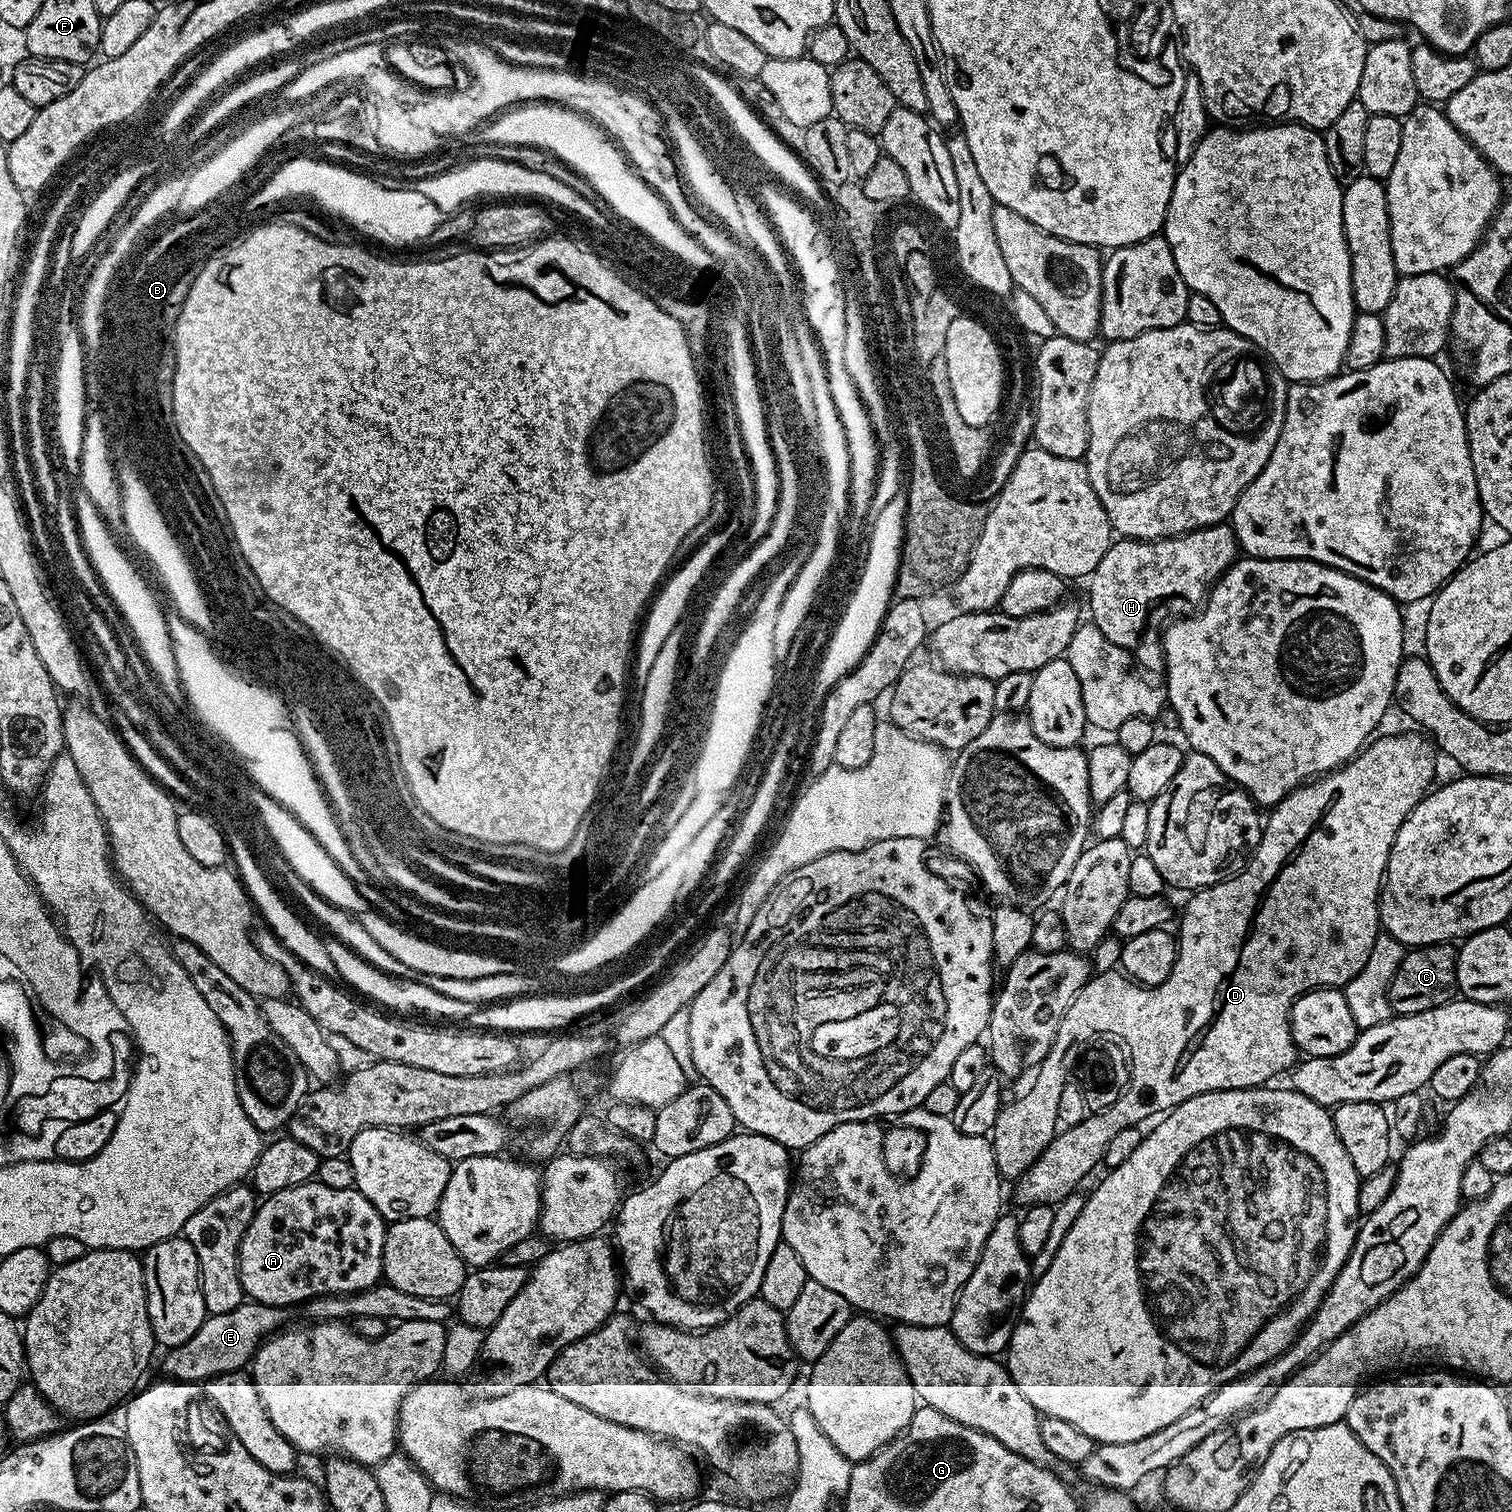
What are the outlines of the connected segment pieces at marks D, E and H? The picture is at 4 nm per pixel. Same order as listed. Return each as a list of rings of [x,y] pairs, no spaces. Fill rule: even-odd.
[[[1416,731],[1416,732],[1408,732],[1408,733],[1406,733],[1406,734],[1405,734],[1405,736],[1380,736],[1380,735],[1377,735],[1377,736],[1376,736],[1376,737],[1375,737],[1375,739],[1373,739],[1373,740],[1372,740],[1372,741],[1371,741],[1371,743],[1369,743],[1369,744],[1368,744],[1368,745],[1367,745],[1367,746],[1365,746],[1365,747],[1363,747],[1363,748],[1361,748],[1361,750],[1360,750],[1360,753],[1359,753],[1359,754],[1357,754],[1357,755],[1356,755],[1356,757],[1354,757],[1354,758],[1353,758],[1353,760],[1349,760],[1349,761],[1348,761],[1348,763],[1347,763],[1347,764],[1341,764],[1341,765],[1340,765],[1340,767],[1338,767],[1338,768],[1336,768],[1336,769],[1335,769],[1335,770],[1333,770],[1333,772],[1325,772],[1325,773],[1324,773],[1324,775],[1322,775],[1322,776],[1317,776],[1317,777],[1315,777],[1315,778],[1313,778],[1313,779],[1311,779],[1311,780],[1309,780],[1309,781],[1308,781],[1308,783],[1306,783],[1306,784],[1302,784],[1302,785],[1300,785],[1300,787],[1299,787],[1299,788],[1296,788],[1296,789],[1294,789],[1294,790],[1293,790],[1293,791],[1292,791],[1292,792],[1291,792],[1291,793],[1290,793],[1290,794],[1286,794],[1286,798],[1282,798],[1282,799],[1281,799],[1281,800],[1280,800],[1280,801],[1279,801],[1279,803],[1277,803],[1277,804],[1276,804],[1276,805],[1275,805],[1275,806],[1274,806],[1274,807],[1273,807],[1273,808],[1272,808],[1272,809],[1271,809],[1271,811],[1269,811],[1269,812],[1272,812],[1272,813],[1270,813],[1270,814],[1269,814],[1269,816],[1268,816],[1268,813],[1267,813],[1267,816],[1266,816],[1266,823],[1265,823],[1265,824],[1264,824],[1264,825],[1263,825],[1263,828],[1262,828],[1262,831],[1261,831],[1261,833],[1260,833],[1260,844],[1259,844],[1259,845],[1258,845],[1258,846],[1257,846],[1257,847],[1256,847],[1256,851],[1255,851],[1255,853],[1254,853],[1254,855],[1253,855],[1253,856],[1252,856],[1252,857],[1251,857],[1251,859],[1249,859],[1249,860],[1248,860],[1248,861],[1247,861],[1247,863],[1245,863],[1245,865],[1244,865],[1244,867],[1243,867],[1243,869],[1242,869],[1242,870],[1241,870],[1241,871],[1239,871],[1239,872],[1237,872],[1237,873],[1235,873],[1235,874],[1233,874],[1233,875],[1231,875],[1231,876],[1229,876],[1229,877],[1228,877],[1228,879],[1226,879],[1226,880],[1223,880],[1223,881],[1222,881],[1222,882],[1218,882],[1218,883],[1217,883],[1217,884],[1211,884],[1211,885],[1210,885],[1210,887],[1208,887],[1208,888],[1202,888],[1202,889],[1199,889],[1199,890],[1196,890],[1196,891],[1193,891],[1193,892],[1192,892],[1192,893],[1191,893],[1191,895],[1189,895],[1189,896],[1192,896],[1192,897],[1190,897],[1190,898],[1189,898],[1189,900],[1188,900],[1188,905],[1186,905],[1186,906],[1185,906],[1185,908],[1184,908],[1184,913],[1182,913],[1182,914],[1181,914],[1181,916],[1180,916],[1180,913],[1179,913],[1179,916],[1178,916],[1178,924],[1179,924],[1179,920],[1180,920],[1180,932],[1179,932],[1179,931],[1178,931],[1178,943],[1177,943],[1177,946],[1176,946],[1176,961],[1175,961],[1175,962],[1174,962],[1174,966],[1173,966],[1173,967],[1172,967],[1172,969],[1171,969],[1171,970],[1170,970],[1170,974],[1169,974],[1169,975],[1168,975],[1168,977],[1167,977],[1167,978],[1166,978],[1166,982],[1162,982],[1162,983],[1161,983],[1161,984],[1158,984],[1158,985],[1155,985],[1155,986],[1145,986],[1145,985],[1143,985],[1143,984],[1138,984],[1138,983],[1136,983],[1136,981],[1135,981],[1135,980],[1133,980],[1133,979],[1131,979],[1131,978],[1129,978],[1129,977],[1128,977],[1128,976],[1127,976],[1127,975],[1125,975],[1125,973],[1124,973],[1124,972],[1123,972],[1123,971],[1120,971],[1120,970],[1113,970],[1113,971],[1111,971],[1111,972],[1108,972],[1108,973],[1102,973],[1102,974],[1096,974],[1096,975],[1093,975],[1093,976],[1092,976],[1092,977],[1091,977],[1091,978],[1090,978],[1090,979],[1089,979],[1089,980],[1088,980],[1088,981],[1087,981],[1087,982],[1086,982],[1086,983],[1085,983],[1085,984],[1084,984],[1084,985],[1083,985],[1083,986],[1082,986],[1082,990],[1081,990],[1081,991],[1080,991],[1080,992],[1079,992],[1079,993],[1078,993],[1078,995],[1077,995],[1077,996],[1076,996],[1076,997],[1075,997],[1075,998],[1074,998],[1074,1002],[1073,1002],[1073,1003],[1072,1003],[1072,1005],[1071,1005],[1071,1006],[1069,1006],[1069,1007],[1068,1007],[1068,1009],[1067,1009],[1067,1010],[1066,1010],[1066,1014],[1065,1014],[1065,1015],[1064,1015],[1064,1017],[1063,1017],[1063,1018],[1062,1018],[1062,1026],[1058,1026],[1058,1038],[1054,1038],[1054,1046],[1050,1046],[1050,1054],[1046,1054],[1046,1058],[1045,1058],[1045,1059],[1044,1059],[1044,1061],[1042,1061],[1042,1062],[1041,1062],[1041,1064],[1040,1064],[1040,1065],[1039,1065],[1039,1066],[1038,1066],[1038,1067],[1037,1067],[1037,1068],[1036,1068],[1036,1069],[1035,1069],[1035,1072],[1034,1072],[1034,1075],[1036,1075],[1036,1077],[1034,1077],[1034,1078],[1033,1078],[1033,1080],[1032,1080],[1032,1085],[1030,1085],[1030,1086],[1029,1086],[1029,1088],[1028,1088],[1028,1089],[1026,1089],[1026,1090],[1025,1090],[1025,1092],[1024,1092],[1024,1093],[1022,1093],[1022,1094],[1021,1094],[1021,1096],[1020,1096],[1020,1097],[1018,1097],[1018,1098],[1017,1098],[1017,1100],[1012,1100],[1012,1101],[1010,1101],[1010,1102],[1009,1102],[1009,1104],[1008,1104],[1008,1101],[1007,1101],[1007,1103],[1005,1103],[1005,1104],[1004,1104],[1004,1105],[1003,1105],[1003,1107],[1001,1107],[1001,1110],[1000,1110],[1000,1113],[999,1113],[999,1114],[998,1114],[998,1118],[997,1118],[997,1119],[996,1119],[996,1121],[995,1121],[995,1122],[994,1122],[994,1126],[993,1126],[993,1127],[992,1127],[992,1131],[991,1131],[991,1133],[990,1133],[990,1139],[991,1139],[991,1142],[992,1142],[992,1153],[993,1153],[993,1154],[994,1154],[994,1158],[995,1158],[995,1159],[996,1159],[996,1169],[997,1169],[997,1170],[999,1170],[999,1171],[1000,1171],[1000,1175],[1001,1175],[1001,1177],[1003,1177],[1003,1179],[1004,1179],[1004,1180],[1005,1180],[1005,1181],[1008,1181],[1008,1180],[1016,1180],[1016,1179],[1018,1179],[1018,1178],[1019,1178],[1019,1176],[1020,1176],[1020,1175],[1022,1175],[1022,1174],[1023,1174],[1023,1172],[1025,1172],[1025,1173],[1024,1173],[1024,1174],[1023,1174],[1023,1175],[1022,1175],[1022,1176],[1021,1176],[1021,1177],[1020,1177],[1020,1178],[1019,1178],[1019,1180],[1018,1180],[1018,1182],[1017,1182],[1017,1184],[1016,1184],[1016,1186],[1015,1186],[1015,1188],[1014,1188],[1014,1198],[1015,1198],[1015,1200],[1016,1200],[1016,1201],[1017,1201],[1017,1202],[1018,1202],[1018,1203],[1020,1203],[1020,1204],[1022,1204],[1022,1205],[1024,1205],[1024,1206],[1036,1206],[1036,1205],[1038,1205],[1038,1204],[1048,1204],[1048,1205],[1047,1205],[1047,1206],[1054,1206],[1054,1205],[1056,1205],[1056,1204],[1058,1204],[1058,1203],[1060,1203],[1060,1202],[1061,1202],[1061,1201],[1063,1201],[1063,1200],[1065,1200],[1065,1199],[1066,1199],[1066,1197],[1068,1197],[1068,1196],[1069,1196],[1069,1195],[1070,1195],[1070,1194],[1071,1194],[1071,1193],[1072,1193],[1072,1192],[1075,1192],[1075,1191],[1077,1191],[1077,1188],[1078,1188],[1078,1187],[1079,1187],[1079,1186],[1080,1186],[1080,1185],[1078,1185],[1078,1184],[1079,1184],[1079,1183],[1080,1183],[1080,1182],[1081,1182],[1081,1181],[1082,1181],[1082,1180],[1083,1180],[1083,1179],[1084,1179],[1084,1178],[1085,1178],[1085,1177],[1086,1177],[1086,1176],[1087,1176],[1087,1175],[1088,1175],[1088,1174],[1089,1174],[1089,1173],[1090,1173],[1090,1172],[1091,1172],[1091,1171],[1092,1171],[1092,1170],[1093,1170],[1093,1169],[1094,1169],[1094,1168],[1095,1168],[1095,1166],[1098,1166],[1098,1165],[1099,1165],[1099,1164],[1100,1164],[1100,1163],[1101,1163],[1101,1161],[1102,1161],[1102,1156],[1103,1156],[1103,1154],[1104,1154],[1104,1153],[1105,1153],[1105,1150],[1106,1150],[1106,1146],[1108,1146],[1108,1143],[1109,1143],[1109,1142],[1110,1142],[1110,1140],[1112,1140],[1112,1138],[1113,1138],[1113,1137],[1114,1137],[1114,1135],[1115,1135],[1115,1134],[1118,1134],[1118,1132],[1119,1132],[1119,1131],[1120,1131],[1120,1130],[1122,1130],[1122,1129],[1123,1129],[1123,1128],[1131,1128],[1131,1127],[1133,1127],[1133,1126],[1140,1126],[1140,1125],[1143,1125],[1143,1123],[1142,1123],[1142,1122],[1143,1122],[1143,1120],[1148,1120],[1148,1119],[1150,1119],[1150,1118],[1151,1118],[1151,1116],[1156,1116],[1156,1115],[1157,1115],[1157,1116],[1156,1116],[1156,1117],[1159,1117],[1159,1116],[1160,1116],[1160,1115],[1161,1115],[1161,1114],[1167,1114],[1167,1113],[1169,1113],[1169,1112],[1171,1112],[1171,1111],[1172,1111],[1172,1109],[1173,1109],[1173,1108],[1177,1108],[1177,1106],[1179,1106],[1179,1104],[1181,1104],[1181,1103],[1182,1103],[1182,1102],[1186,1102],[1186,1101],[1187,1101],[1187,1100],[1189,1100],[1189,1099],[1190,1099],[1190,1098],[1194,1098],[1194,1097],[1195,1097],[1195,1096],[1197,1096],[1197,1095],[1198,1095],[1198,1094],[1206,1094],[1206,1093],[1207,1093],[1207,1092],[1221,1092],[1221,1091],[1222,1091],[1222,1090],[1226,1090],[1226,1089],[1227,1089],[1227,1088],[1259,1088],[1259,1087],[1261,1087],[1261,1086],[1264,1086],[1264,1085],[1267,1085],[1267,1084],[1268,1084],[1268,1083],[1269,1083],[1269,1082],[1272,1082],[1272,1081],[1275,1081],[1275,1080],[1272,1080],[1272,1079],[1274,1079],[1274,1078],[1275,1078],[1275,1076],[1276,1076],[1276,1075],[1278,1075],[1278,1074],[1279,1074],[1279,1072],[1280,1072],[1280,1071],[1282,1071],[1282,1070],[1283,1070],[1283,1068],[1285,1068],[1285,1070],[1288,1070],[1288,1069],[1291,1069],[1291,1068],[1292,1068],[1292,1067],[1293,1067],[1293,1065],[1295,1065],[1295,1064],[1296,1064],[1296,1063],[1297,1063],[1297,1060],[1298,1060],[1298,1049],[1297,1049],[1297,1047],[1296,1047],[1296,1043],[1295,1043],[1295,1042],[1294,1042],[1294,1038],[1293,1038],[1293,1037],[1292,1037],[1292,1021],[1291,1021],[1291,1019],[1292,1019],[1292,1007],[1293,1007],[1293,1006],[1294,1006],[1294,1002],[1295,1002],[1295,1001],[1296,1001],[1296,1000],[1297,1000],[1297,999],[1298,999],[1298,998],[1299,998],[1299,996],[1301,996],[1301,994],[1303,994],[1303,992],[1313,992],[1313,991],[1314,991],[1314,990],[1315,990],[1315,989],[1316,989],[1316,988],[1340,988],[1340,987],[1341,987],[1341,986],[1345,986],[1345,985],[1346,985],[1346,984],[1348,984],[1348,983],[1350,983],[1350,982],[1351,982],[1351,980],[1352,980],[1352,979],[1354,979],[1354,978],[1355,978],[1355,976],[1356,976],[1356,975],[1358,975],[1358,974],[1359,974],[1359,971],[1360,971],[1360,970],[1362,970],[1362,968],[1363,968],[1363,967],[1364,967],[1364,965],[1365,965],[1365,964],[1367,964],[1367,958],[1369,958],[1369,956],[1370,956],[1370,950],[1372,950],[1372,949],[1374,949],[1374,942],[1375,942],[1375,938],[1376,938],[1376,936],[1377,936],[1377,935],[1379,935],[1379,934],[1380,934],[1380,933],[1381,933],[1381,932],[1382,932],[1382,929],[1381,929],[1381,926],[1380,926],[1380,890],[1381,890],[1381,887],[1382,887],[1382,885],[1383,885],[1383,883],[1384,883],[1384,874],[1385,874],[1385,872],[1387,872],[1387,871],[1388,871],[1388,859],[1389,859],[1389,858],[1390,858],[1390,850],[1391,850],[1391,849],[1392,849],[1392,847],[1393,847],[1393,846],[1394,846],[1394,838],[1395,838],[1395,837],[1396,837],[1396,835],[1397,835],[1397,834],[1398,834],[1398,830],[1399,830],[1399,829],[1400,829],[1400,827],[1401,827],[1401,826],[1402,826],[1402,822],[1403,822],[1403,821],[1404,821],[1404,820],[1405,820],[1405,819],[1406,819],[1406,817],[1408,817],[1408,815],[1410,815],[1410,814],[1411,814],[1411,812],[1412,812],[1412,811],[1413,811],[1413,810],[1414,810],[1414,806],[1415,806],[1415,805],[1416,805],[1416,803],[1418,803],[1418,802],[1419,802],[1419,800],[1420,800],[1420,799],[1422,799],[1422,797],[1423,797],[1423,796],[1424,796],[1424,795],[1425,795],[1425,794],[1426,794],[1426,793],[1427,793],[1427,792],[1428,792],[1428,791],[1429,791],[1429,788],[1430,788],[1430,785],[1431,785],[1431,784],[1432,784],[1432,783],[1433,783],[1433,781],[1432,781],[1432,782],[1431,782],[1431,780],[1432,780],[1432,779],[1434,779],[1434,778],[1435,778],[1435,776],[1436,776],[1436,756],[1437,756],[1437,753],[1436,753],[1436,752],[1435,752],[1435,751],[1434,751],[1434,745],[1433,745],[1433,743],[1432,743],[1432,741],[1431,741],[1431,739],[1428,739],[1428,738],[1425,738],[1425,737],[1424,737],[1424,736],[1423,736],[1423,735],[1421,735],[1421,733],[1420,733],[1420,732],[1419,732],[1419,731]],[[1095,1036],[1104,1036],[1104,1037],[1100,1037],[1100,1038],[1119,1038],[1119,1039],[1120,1039],[1120,1040],[1121,1040],[1121,1041],[1122,1041],[1122,1044],[1123,1044],[1123,1047],[1124,1047],[1124,1048],[1125,1048],[1125,1049],[1126,1049],[1126,1056],[1127,1056],[1127,1059],[1128,1059],[1128,1060],[1129,1060],[1129,1061],[1130,1061],[1130,1071],[1129,1071],[1129,1073],[1128,1073],[1128,1087],[1127,1087],[1127,1088],[1125,1088],[1125,1089],[1124,1089],[1124,1093],[1123,1093],[1123,1094],[1122,1094],[1122,1095],[1121,1095],[1121,1096],[1120,1096],[1120,1097],[1119,1097],[1119,1098],[1118,1098],[1118,1102],[1114,1102],[1114,1106],[1110,1106],[1110,1107],[1109,1107],[1109,1108],[1107,1108],[1107,1109],[1106,1109],[1106,1110],[1104,1110],[1104,1111],[1102,1111],[1102,1112],[1100,1112],[1100,1113],[1097,1113],[1097,1114],[1090,1114],[1090,1115],[1087,1115],[1087,1116],[1085,1116],[1085,1117],[1086,1117],[1086,1118],[1084,1118],[1084,1119],[1082,1119],[1082,1120],[1081,1120],[1081,1121],[1080,1121],[1080,1122],[1078,1122],[1078,1123],[1076,1123],[1076,1124],[1075,1124],[1075,1125],[1074,1125],[1074,1126],[1072,1126],[1072,1127],[1070,1127],[1070,1128],[1069,1128],[1069,1129],[1068,1129],[1068,1130],[1066,1130],[1066,1131],[1064,1131],[1064,1132],[1063,1132],[1063,1133],[1062,1133],[1062,1134],[1060,1134],[1060,1135],[1058,1135],[1058,1136],[1057,1136],[1057,1137],[1056,1137],[1056,1138],[1055,1138],[1055,1139],[1054,1139],[1054,1140],[1053,1140],[1053,1141],[1052,1141],[1052,1142],[1051,1142],[1051,1140],[1052,1140],[1052,1135],[1054,1135],[1054,1134],[1055,1134],[1055,1132],[1056,1132],[1056,1119],[1058,1119],[1058,1118],[1059,1118],[1059,1116],[1060,1116],[1060,1099],[1062,1099],[1062,1098],[1063,1098],[1063,1096],[1064,1096],[1064,1087],[1066,1087],[1066,1086],[1067,1086],[1067,1084],[1068,1084],[1068,1080],[1069,1080],[1069,1084],[1070,1084],[1070,1077],[1071,1077],[1071,1076],[1072,1076],[1072,1075],[1073,1075],[1073,1072],[1074,1072],[1074,1069],[1075,1069],[1075,1068],[1076,1068],[1076,1067],[1077,1067],[1077,1064],[1078,1064],[1078,1061],[1079,1061],[1079,1059],[1080,1059],[1080,1057],[1081,1057],[1081,1055],[1082,1055],[1082,1053],[1083,1053],[1083,1052],[1084,1052],[1084,1051],[1085,1051],[1085,1049],[1087,1049],[1087,1048],[1088,1048],[1088,1047],[1089,1047],[1089,1045],[1091,1045],[1091,1044],[1092,1044],[1092,1043],[1093,1043],[1093,1041],[1095,1041],[1095,1040],[1092,1040],[1092,1039],[1094,1039],[1094,1038],[1095,1038]]]
[[[255,1302],[242,1303],[227,1314],[207,1315],[202,1326],[198,1326],[198,1334],[194,1334],[190,1342],[182,1342],[182,1346],[174,1346],[163,1353],[163,1375],[169,1380],[179,1380],[185,1384],[200,1384],[212,1376],[247,1369],[257,1348],[269,1336],[285,1327],[284,1315],[279,1308]]]
[[[1228,522],[1185,532],[1182,536],[1170,536],[1163,540],[1117,539],[1110,546],[1110,550],[1102,554],[1102,562],[1098,562],[1098,566],[1086,580],[1088,608],[1092,611],[1091,623],[1095,624],[1098,630],[1102,630],[1102,634],[1110,642],[1114,642],[1114,646],[1122,646],[1131,652],[1135,663],[1145,673],[1156,671],[1159,673],[1164,667],[1162,629],[1166,621],[1169,618],[1179,617],[1185,610],[1199,609],[1212,585],[1220,579],[1220,575],[1229,566],[1236,563],[1237,559],[1236,534]]]

